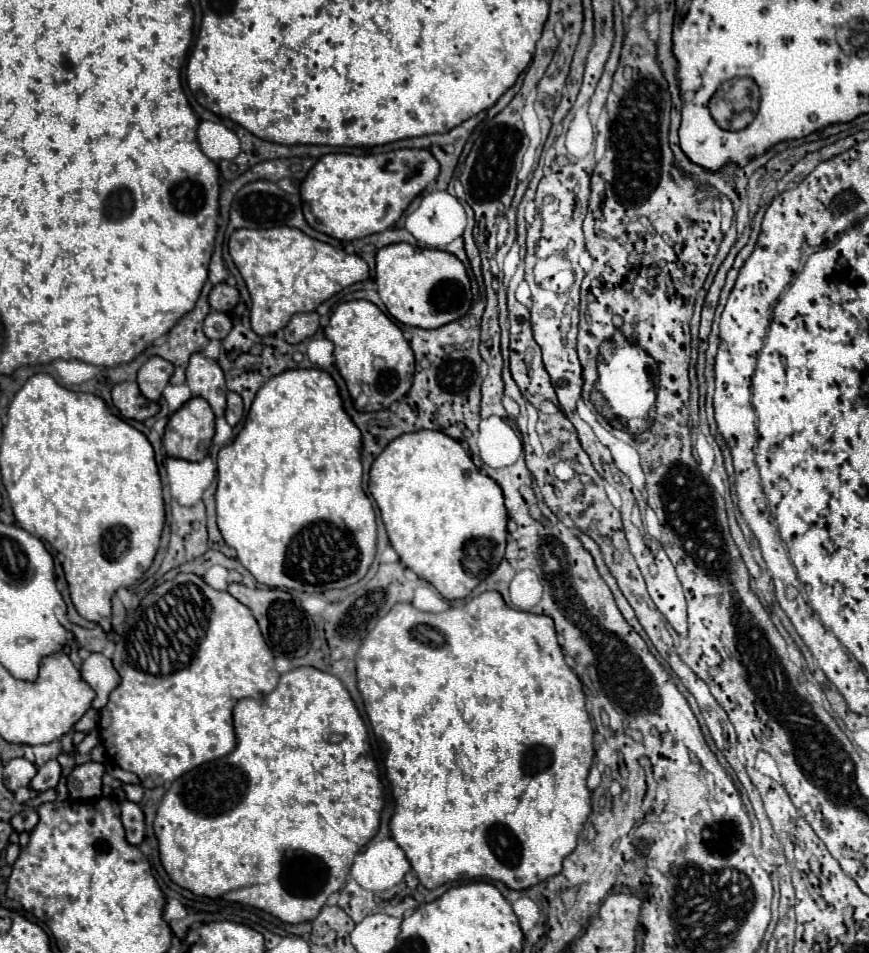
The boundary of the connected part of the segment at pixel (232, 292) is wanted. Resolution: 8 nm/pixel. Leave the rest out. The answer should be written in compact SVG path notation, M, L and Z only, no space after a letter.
M216 284L208 298L212 310L216 310L216 312L232 312L234 306L238 304L238 300L240 300L238 290L228 284Z

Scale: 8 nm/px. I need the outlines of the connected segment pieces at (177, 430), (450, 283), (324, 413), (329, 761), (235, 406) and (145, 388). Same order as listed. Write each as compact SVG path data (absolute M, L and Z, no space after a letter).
M190 398L170 416L164 432L164 448L170 458L200 462L208 456L214 436L214 412L204 398Z
M390 244L376 254L378 294L398 322L424 330L440 328L460 320L472 308L472 288L464 264L450 252L416 248L410 244Z
M284 370L282 374L270 378L260 392L256 394L254 402L248 412L246 424L242 432L234 438L232 444L224 446L218 454L218 490L216 490L216 508L218 508L218 528L222 538L230 548L236 550L236 558L244 564L244 568L264 586L270 588L288 588L288 590L304 590L304 592L326 592L334 588L348 588L360 582L376 556L376 514L372 508L370 498L362 490L362 434L348 412L342 408L342 398L334 378L320 370Z
M300 666L300 668L294 668L292 672L282 674L278 686L270 694L266 694L264 700L254 700L254 698L240 700L234 706L234 730L236 730L236 738L238 738L238 746L234 752L230 752L228 756L222 756L218 760L206 762L206 764L190 770L182 778L174 780L166 792L166 796L162 798L158 812L156 812L156 820L154 820L154 832L160 842L162 866L178 886L182 886L194 894L208 896L208 898L222 896L224 900L256 906L260 910L274 914L276 918L280 918L282 922L288 922L288 924L308 922L308 920L316 918L320 908L326 904L328 896L342 888L342 884L348 878L348 872L350 872L356 852L364 844L368 844L380 828L380 814L384 808L384 786L380 782L380 772L378 772L376 760L366 756L366 752L370 748L368 730L354 706L354 700L350 698L348 690L344 688L344 684L336 676L316 670L316 668L310 668L310 666Z
M228 392L228 408L226 408L226 422L230 426L236 426L240 422L244 414L244 406L242 406L242 398L240 394L232 394Z
M152 356L138 370L138 386L140 386L140 392L148 400L158 400L162 396L162 390L170 382L170 376L172 374L174 374L174 364L172 362L164 360L160 356Z

